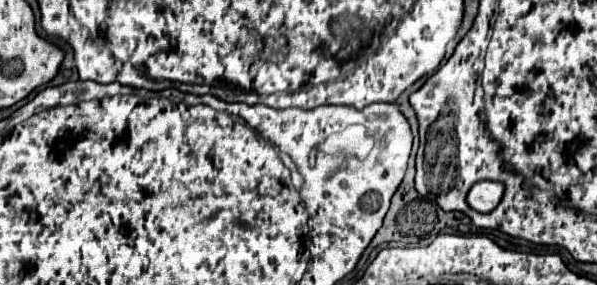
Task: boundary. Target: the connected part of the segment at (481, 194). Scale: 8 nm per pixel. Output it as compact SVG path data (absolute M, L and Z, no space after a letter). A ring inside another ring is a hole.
M480 181L480 183L472 185L472 189L468 191L468 205L480 213L490 213L500 203L502 193L504 193L502 183Z

